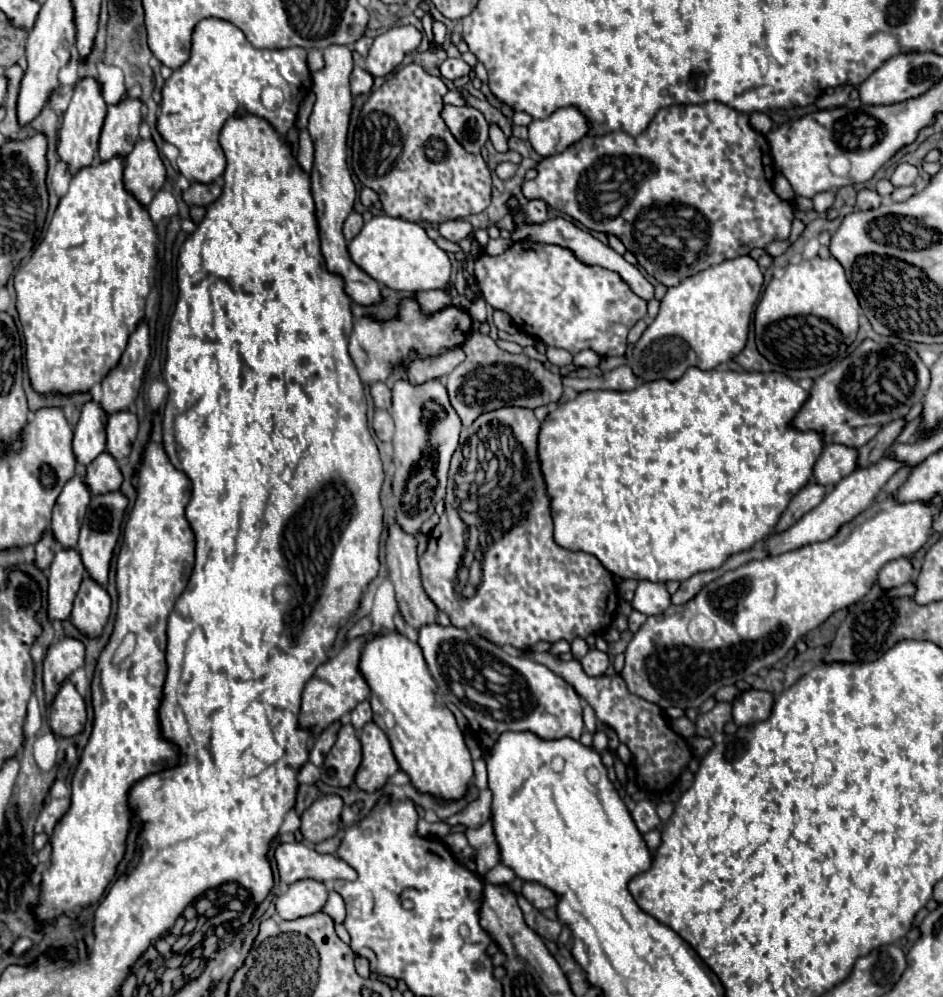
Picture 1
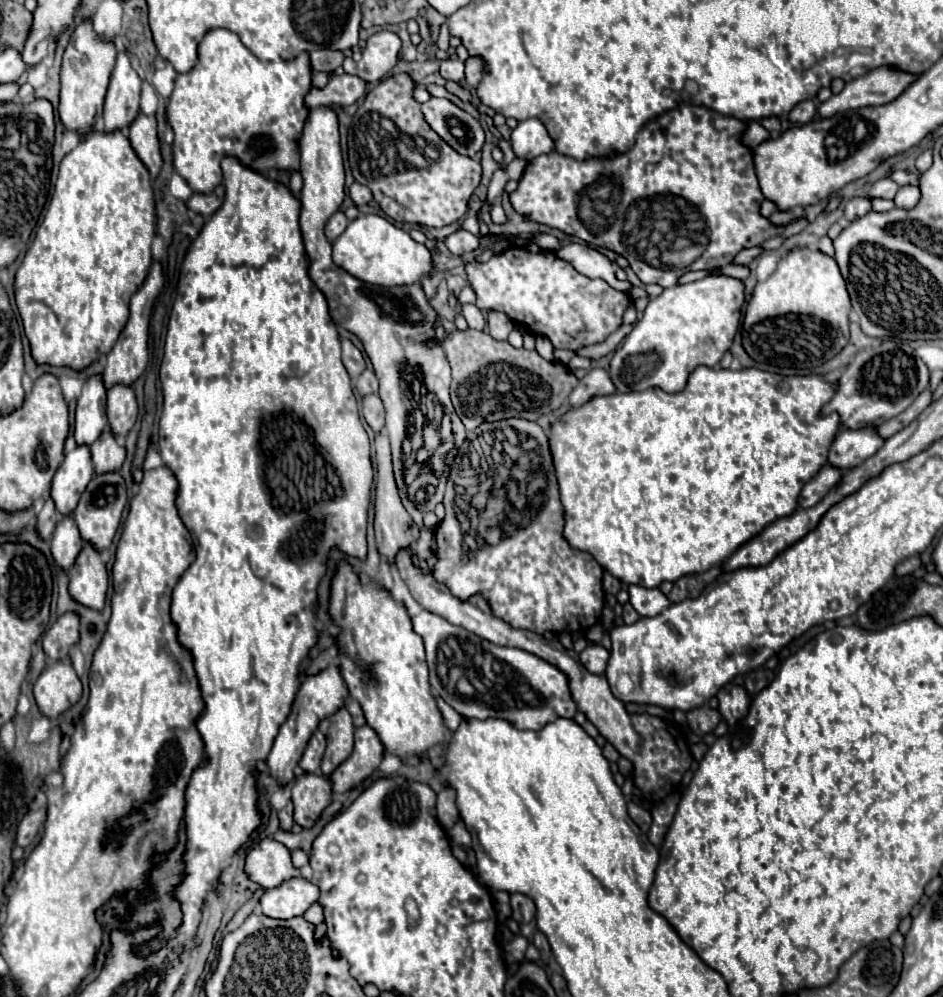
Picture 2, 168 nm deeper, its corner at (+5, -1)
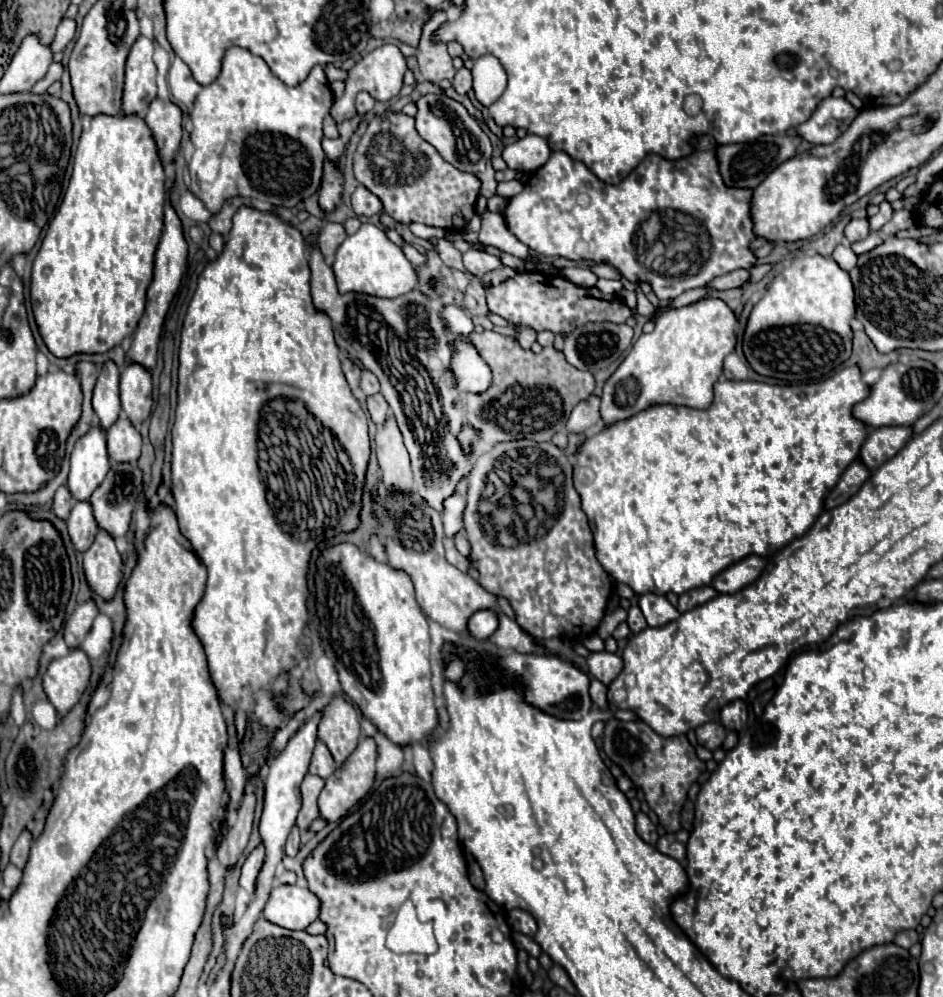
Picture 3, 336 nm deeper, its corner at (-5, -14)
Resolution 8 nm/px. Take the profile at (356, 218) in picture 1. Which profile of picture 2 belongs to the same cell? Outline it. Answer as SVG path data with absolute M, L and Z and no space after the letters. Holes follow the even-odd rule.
M338 211L338 213L334 213L334 215L330 217L330 221L328 221L328 225L326 225L326 237L328 237L330 241L336 241L336 239L344 233L346 227L348 227L348 219L346 219L346 215L344 215L342 211Z

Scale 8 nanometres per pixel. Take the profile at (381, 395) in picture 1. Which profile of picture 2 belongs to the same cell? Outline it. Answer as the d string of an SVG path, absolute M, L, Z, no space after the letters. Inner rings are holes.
M368 365L368 369L358 377L356 389L358 389L358 393L360 393L362 397L364 397L364 395L376 395L376 393L378 393L378 379L376 379L374 371L370 369L370 365Z

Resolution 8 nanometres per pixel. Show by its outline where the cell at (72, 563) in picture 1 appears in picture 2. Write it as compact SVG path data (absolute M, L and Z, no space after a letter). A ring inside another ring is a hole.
M64 517L56 525L52 541L50 541L50 551L52 551L52 557L54 557L54 565L60 567L62 571L70 571L78 553L82 551L82 547L84 547L84 541L80 539L80 533L74 525L74 519Z

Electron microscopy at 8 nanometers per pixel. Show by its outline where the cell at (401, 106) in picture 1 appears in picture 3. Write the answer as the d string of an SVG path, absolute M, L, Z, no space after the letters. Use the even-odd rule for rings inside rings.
M382 112L374 116L368 122L366 132L362 134L358 142L358 150L354 154L354 174L360 184L364 184L372 194L376 194L382 204L384 212L390 214L396 222L408 224L408 222L422 222L426 226L434 228L446 228L446 230L464 230L472 216L476 214L476 198L480 192L480 180L474 174L460 174L452 164L444 162L440 154L436 154L434 146L428 146L414 128L414 118L404 114L392 114Z

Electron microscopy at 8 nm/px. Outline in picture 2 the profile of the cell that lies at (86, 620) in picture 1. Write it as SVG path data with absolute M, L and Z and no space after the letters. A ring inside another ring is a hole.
M84 545L72 571L70 571L70 585L68 591L74 601L82 603L88 609L100 611L106 601L108 591L108 575L106 567L90 545Z

